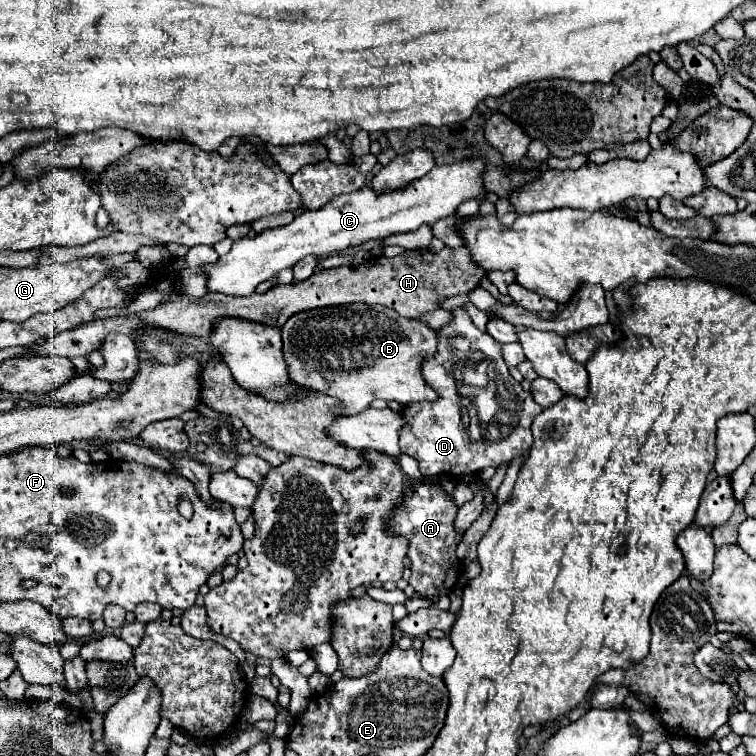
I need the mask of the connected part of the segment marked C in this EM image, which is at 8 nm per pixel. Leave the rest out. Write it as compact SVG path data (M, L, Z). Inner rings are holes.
M464 160L450 166L434 166L424 178L412 182L404 190L388 190L376 194L372 188L362 188L352 194L342 194L318 210L300 212L294 222L278 228L268 228L256 238L240 238L232 244L232 250L218 258L216 264L204 264L202 272L206 276L208 292L220 292L228 296L250 296L256 286L270 280L280 270L294 266L308 254L326 258L350 246L360 246L372 238L386 238L390 234L412 232L420 224L432 224L440 218L454 214L456 206L470 198L482 198L484 188L480 182L480 172L484 162Z

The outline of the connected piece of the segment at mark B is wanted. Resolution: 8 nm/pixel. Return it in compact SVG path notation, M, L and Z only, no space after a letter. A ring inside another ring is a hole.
M346 304L336 308L316 308L308 312L298 312L282 326L282 338L284 358L290 366L292 380L300 386L338 398L342 402L338 408L340 414L360 414L376 398L396 400L402 406L408 406L412 402L438 400L436 390L430 388L422 376L424 360L436 354L438 332L422 320L402 318L394 308Z

